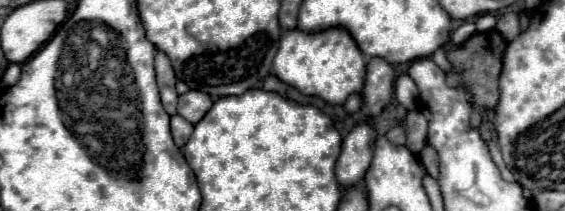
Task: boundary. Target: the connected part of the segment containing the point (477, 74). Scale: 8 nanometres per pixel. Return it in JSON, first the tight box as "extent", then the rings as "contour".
{"extent":[448,29,508,127],"contour":[[[490,29],[486,33],[474,33],[468,41],[466,41],[466,57],[462,57],[462,49],[454,47],[448,53],[448,61],[452,63],[452,71],[448,73],[450,85],[458,85],[458,83],[466,83],[466,87],[472,87],[474,95],[474,113],[472,113],[472,125],[478,127],[482,123],[480,117],[480,109],[494,109],[496,101],[498,101],[498,77],[502,71],[502,59],[504,59],[504,51],[506,51],[508,41],[498,33],[498,29]]]}

